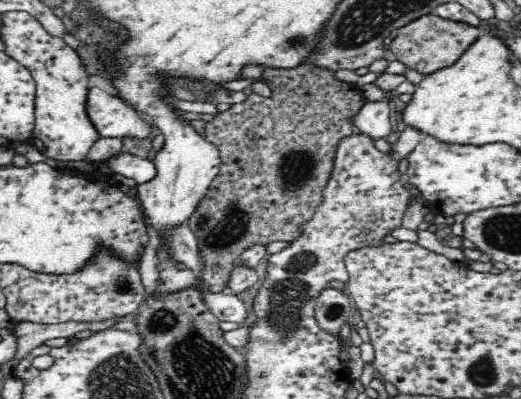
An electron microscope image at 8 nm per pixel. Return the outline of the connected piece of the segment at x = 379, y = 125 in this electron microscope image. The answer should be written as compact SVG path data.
M387 93L386 97L379 101L366 101L353 119L353 124L374 143L390 134L389 100L393 96L393 94Z

